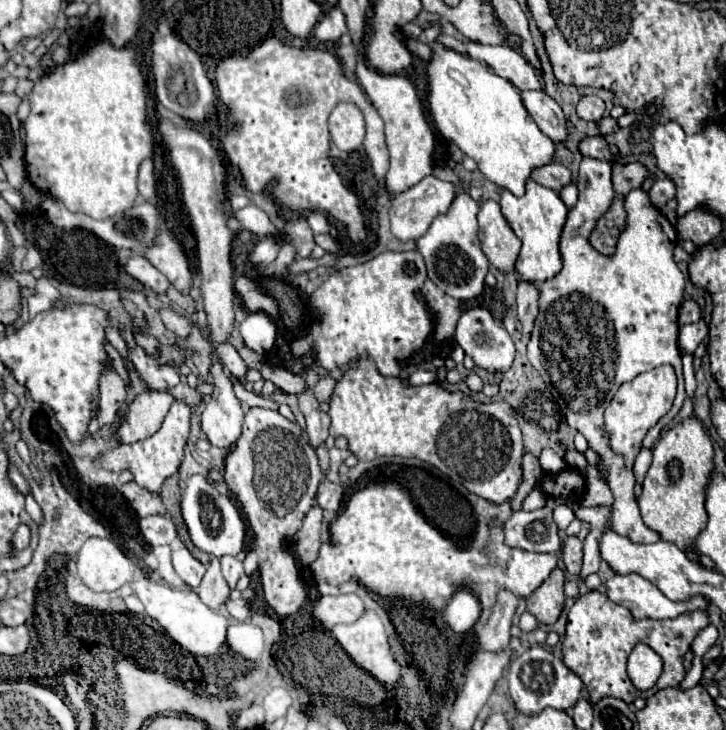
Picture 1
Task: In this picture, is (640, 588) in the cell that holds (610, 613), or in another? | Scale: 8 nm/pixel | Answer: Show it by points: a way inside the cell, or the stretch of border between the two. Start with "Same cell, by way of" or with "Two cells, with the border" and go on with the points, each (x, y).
Two cells, with the border (603, 590), (612, 602), (628, 608), (634, 620), (651, 618), (652, 620), (664, 623)

